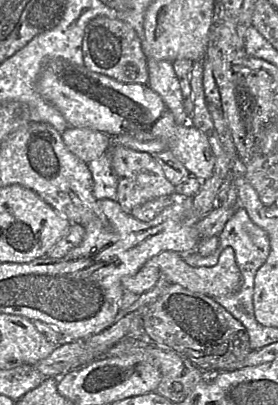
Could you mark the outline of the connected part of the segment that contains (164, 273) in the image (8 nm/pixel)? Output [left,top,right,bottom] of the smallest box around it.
[122,247,241,298]

